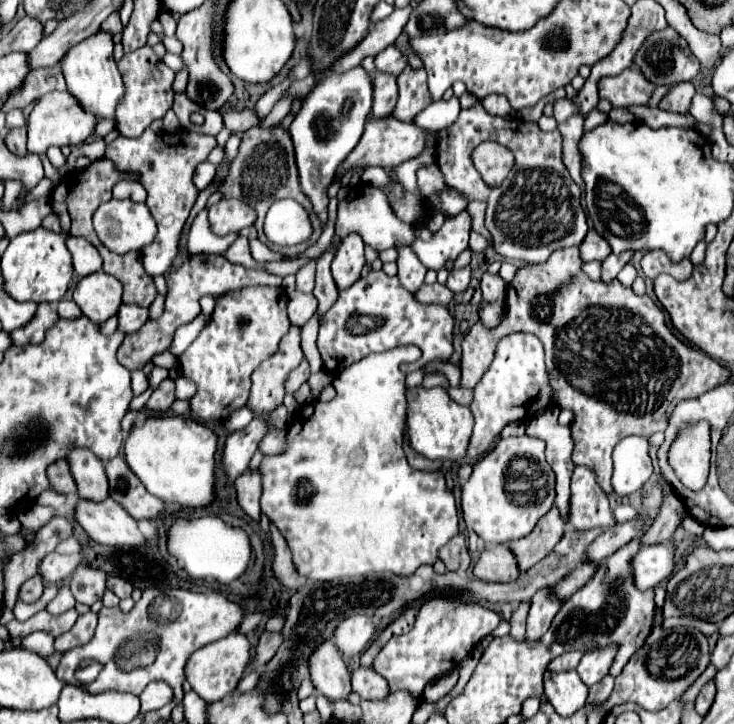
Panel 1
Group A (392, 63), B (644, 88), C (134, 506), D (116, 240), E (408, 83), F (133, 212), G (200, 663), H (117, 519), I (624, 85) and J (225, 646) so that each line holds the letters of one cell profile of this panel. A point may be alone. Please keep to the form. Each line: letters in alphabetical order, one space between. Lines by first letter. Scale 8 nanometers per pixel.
A
B I
C
D F
E
G J
H

